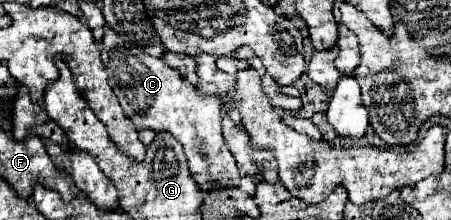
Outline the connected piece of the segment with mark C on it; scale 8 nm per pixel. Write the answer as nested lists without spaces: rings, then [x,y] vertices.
[[[104,26],[100,46],[108,82],[118,96],[122,110],[134,120],[136,128],[152,128],[156,132],[168,130],[184,146],[190,174],[202,190],[208,190],[212,184],[238,186],[240,170],[222,136],[220,98],[214,94],[200,94],[200,90],[176,68],[170,68],[162,58],[154,58],[138,46],[124,44],[124,40],[108,26]]]

